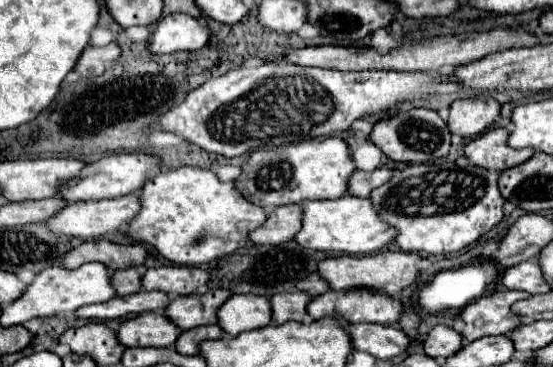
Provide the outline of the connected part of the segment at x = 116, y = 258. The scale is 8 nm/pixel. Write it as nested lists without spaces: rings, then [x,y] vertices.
[[[84,241],[78,247],[68,251],[68,255],[62,259],[62,267],[64,267],[64,263],[76,263],[76,265],[66,265],[66,269],[70,269],[70,267],[80,267],[82,263],[96,261],[96,263],[104,263],[106,269],[116,271],[116,269],[128,269],[128,267],[140,267],[146,257],[148,257],[148,251],[144,249],[144,245],[138,245],[138,243],[116,245],[116,243],[110,243],[110,241]]]

